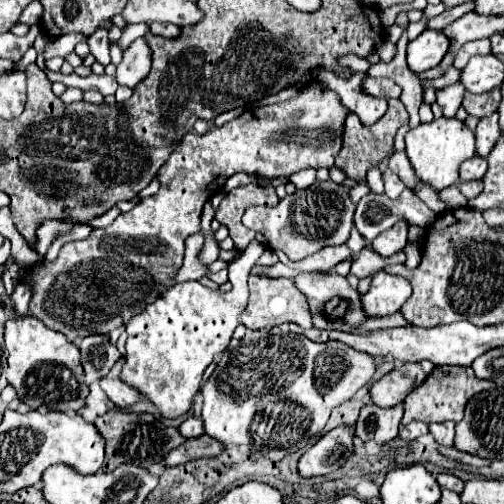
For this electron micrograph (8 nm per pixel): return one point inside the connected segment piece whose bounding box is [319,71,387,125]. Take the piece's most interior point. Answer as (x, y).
(369, 109)

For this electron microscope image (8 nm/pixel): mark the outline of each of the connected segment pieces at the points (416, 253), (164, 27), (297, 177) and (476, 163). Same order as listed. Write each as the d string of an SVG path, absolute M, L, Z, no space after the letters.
M416 242L407 243L403 251L405 251L406 254L406 266L409 269L414 269L415 267L417 267L421 261L421 252L417 247Z
M151 23L151 33L161 37L173 37L173 39L181 37L181 31L171 23Z
M310 168L292 174L288 181L292 182L297 189L307 189L316 181L317 170Z
M473 157L473 159L467 159L465 163L461 163L459 167L459 181L465 183L465 181L475 181L475 179L481 179L487 171L487 161L483 157Z

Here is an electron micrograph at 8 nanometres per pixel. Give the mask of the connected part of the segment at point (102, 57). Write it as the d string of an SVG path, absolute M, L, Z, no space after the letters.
M97 31L95 35L91 35L87 39L87 45L89 45L89 51L91 55L95 57L97 63L101 63L103 67L109 65L109 39L107 39L107 33L105 31Z

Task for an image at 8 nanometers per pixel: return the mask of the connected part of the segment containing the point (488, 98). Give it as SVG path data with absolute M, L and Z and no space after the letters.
M493 89L493 91L483 93L483 95L467 93L465 101L463 101L463 107L469 115L481 119L481 117L489 117L489 113L495 113L499 101L501 101L501 91L499 89Z

